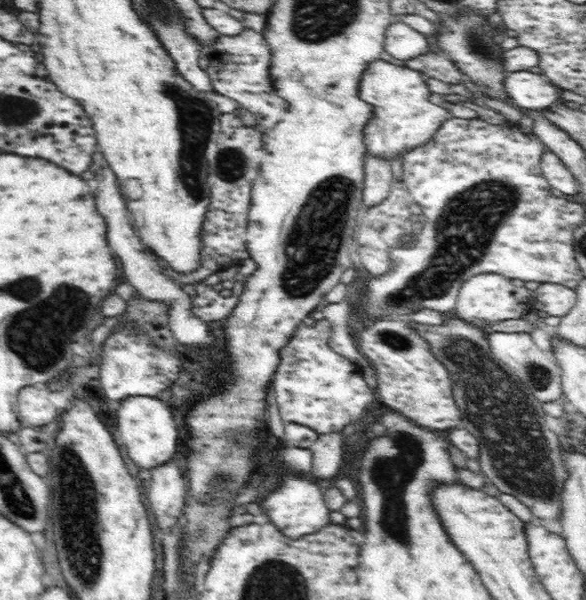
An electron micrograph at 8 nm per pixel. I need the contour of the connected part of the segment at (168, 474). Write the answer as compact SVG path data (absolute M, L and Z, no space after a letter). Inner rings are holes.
M171 460L150 472L150 484L142 487L144 500L149 502L149 514L157 519L161 531L170 530L181 521L188 481L177 463Z

